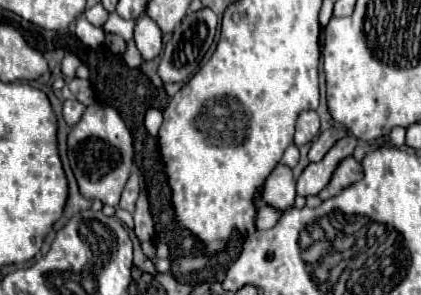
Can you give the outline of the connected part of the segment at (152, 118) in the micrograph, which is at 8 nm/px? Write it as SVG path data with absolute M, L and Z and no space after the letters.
M148 110L146 112L146 120L144 120L144 124L146 124L146 130L148 130L148 134L150 136L158 136L158 130L160 130L160 126L162 126L162 114L158 112L158 110Z

